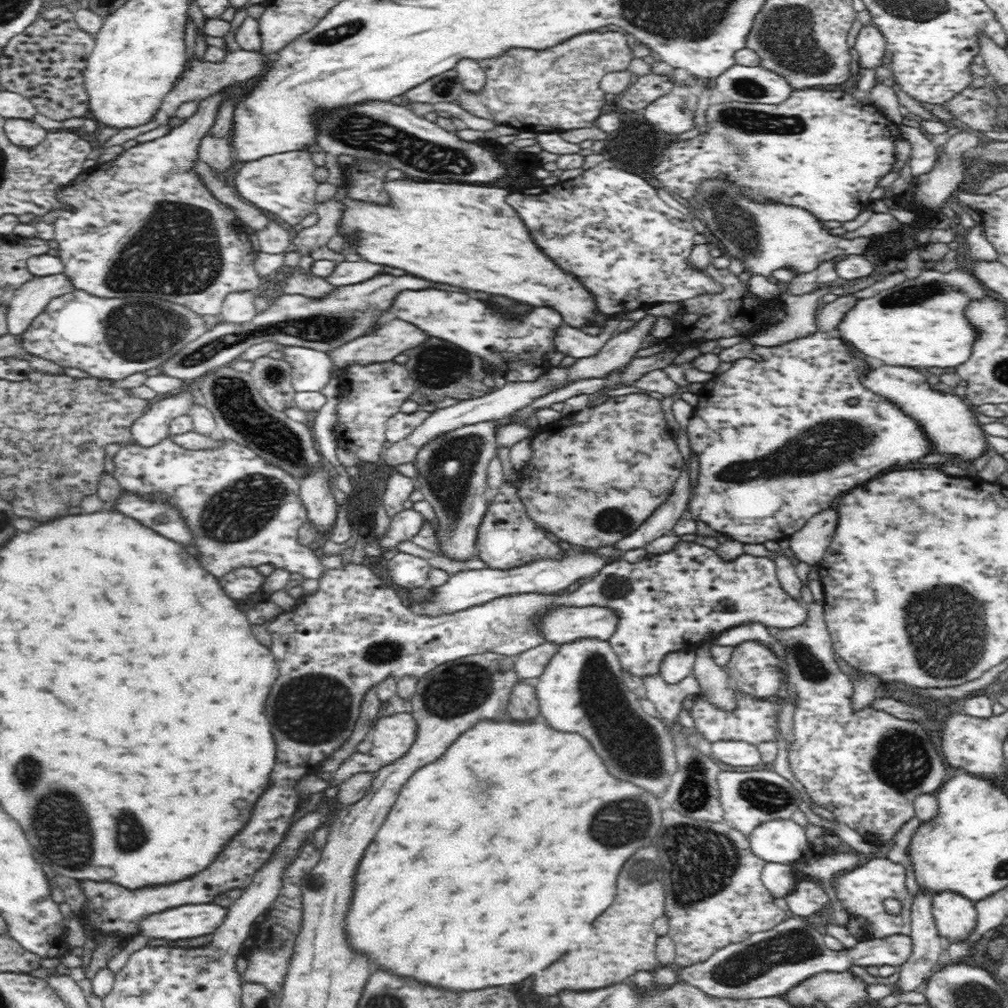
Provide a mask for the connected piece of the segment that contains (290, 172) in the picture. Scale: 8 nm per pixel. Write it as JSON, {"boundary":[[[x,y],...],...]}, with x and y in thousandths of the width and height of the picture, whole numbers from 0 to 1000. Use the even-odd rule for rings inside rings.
{"boundary":[[[282,151],[272,155],[261,155],[259,158],[240,163],[232,175],[232,187],[235,193],[244,200],[261,208],[278,214],[276,218],[292,224],[300,220],[296,214],[313,211],[313,187],[316,181],[313,178],[314,165],[304,151]]]}

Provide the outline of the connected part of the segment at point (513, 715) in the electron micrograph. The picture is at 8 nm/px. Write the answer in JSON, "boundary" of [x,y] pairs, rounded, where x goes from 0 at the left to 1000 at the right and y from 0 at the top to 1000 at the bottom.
{"boundary":[[[513,677],[503,698],[504,713],[510,715],[529,715],[536,712],[535,696],[531,682],[523,678]]]}

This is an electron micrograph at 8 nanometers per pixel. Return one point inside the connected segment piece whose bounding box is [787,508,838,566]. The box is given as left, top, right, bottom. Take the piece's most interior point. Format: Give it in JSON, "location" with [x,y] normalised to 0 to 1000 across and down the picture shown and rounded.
{"location":[803,539]}

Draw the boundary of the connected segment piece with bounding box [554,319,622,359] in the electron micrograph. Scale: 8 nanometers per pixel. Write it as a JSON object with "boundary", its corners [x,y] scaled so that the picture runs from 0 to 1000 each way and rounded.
{"boundary":[[[615,316],[603,317],[596,331],[586,333],[579,331],[576,326],[559,323],[554,327],[551,334],[551,348],[559,350],[560,353],[571,356],[581,356],[589,354],[596,349],[600,340],[608,335],[609,328],[614,324]]]}

